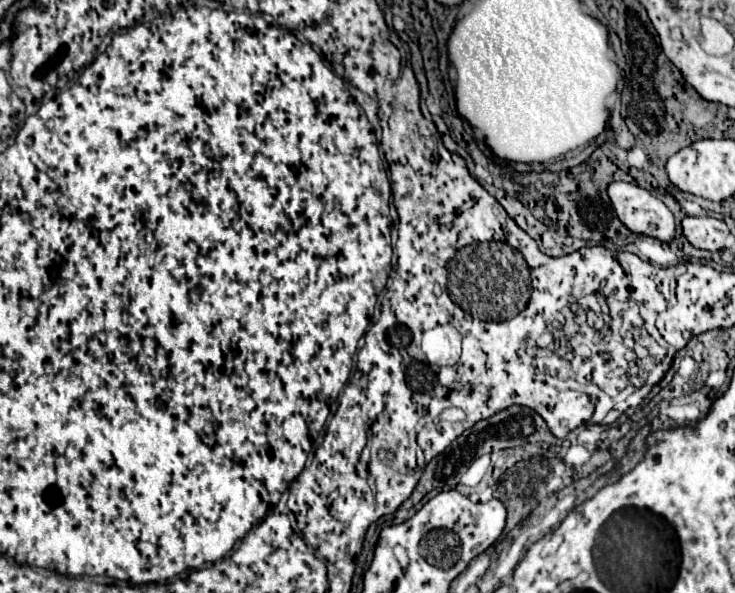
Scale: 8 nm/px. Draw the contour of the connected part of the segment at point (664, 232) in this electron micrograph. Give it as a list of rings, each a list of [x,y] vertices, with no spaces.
[[[612,181],[606,191],[618,219],[630,231],[656,237],[660,241],[670,241],[674,237],[674,215],[660,199],[650,195],[646,189],[624,181]]]

